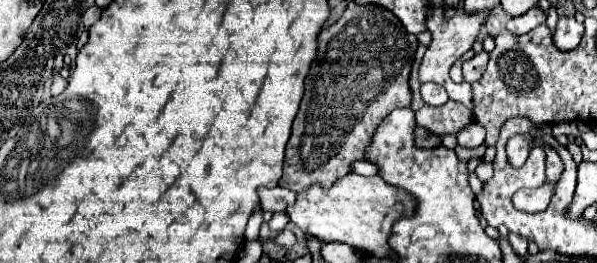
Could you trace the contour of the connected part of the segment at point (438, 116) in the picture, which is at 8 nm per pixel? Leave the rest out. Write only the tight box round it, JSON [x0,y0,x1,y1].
[415,100,473,134]

